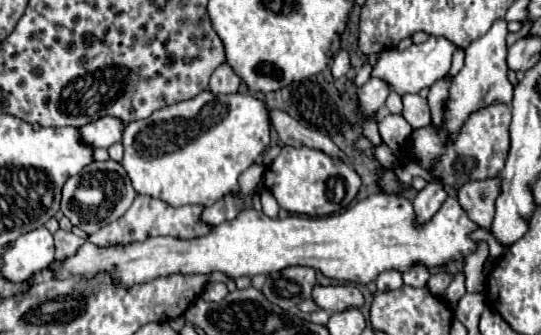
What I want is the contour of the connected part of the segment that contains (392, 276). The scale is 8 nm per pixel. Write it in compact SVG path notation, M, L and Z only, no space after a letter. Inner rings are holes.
M389 270L389 272L383 272L379 278L377 278L377 290L379 292L391 292L391 290L397 290L403 286L403 280L401 280L401 274L395 272L395 270Z

